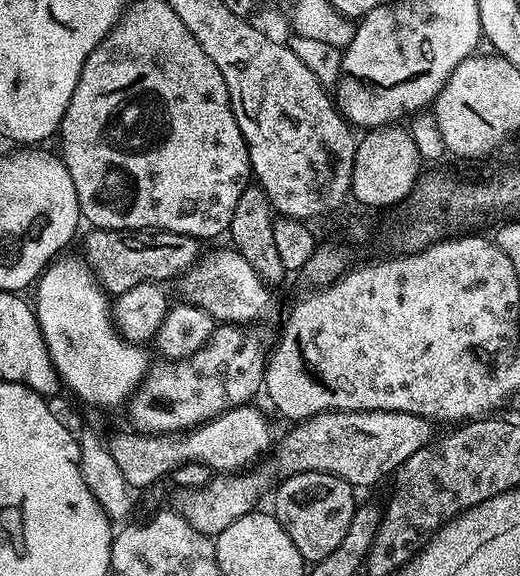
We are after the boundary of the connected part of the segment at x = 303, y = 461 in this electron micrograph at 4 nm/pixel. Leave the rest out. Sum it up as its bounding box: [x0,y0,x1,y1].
[175,410,434,536]

